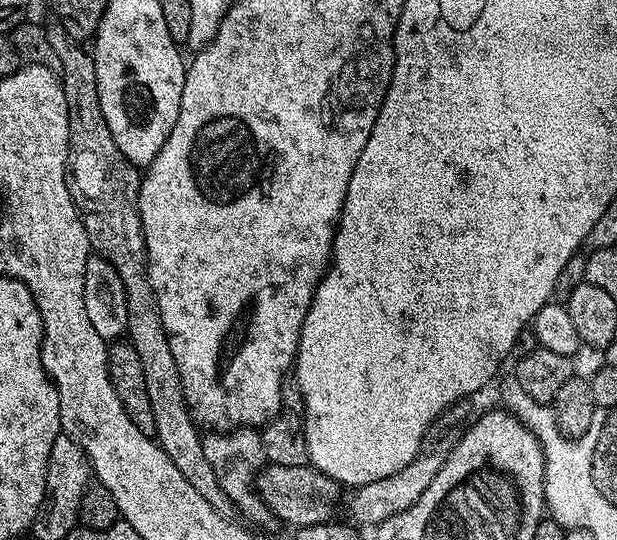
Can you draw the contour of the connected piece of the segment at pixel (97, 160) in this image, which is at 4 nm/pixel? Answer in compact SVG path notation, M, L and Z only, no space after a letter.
M58 23L47 26L50 47L54 47L54 55L58 55L60 85L66 95L68 108L68 184L72 190L72 201L80 211L80 218L88 236L91 252L97 257L106 259L114 271L118 271L118 279L122 279L122 287L126 295L126 337L138 351L138 360L142 363L142 372L146 374L146 396L150 399L150 407L154 411L155 440L160 449L166 451L170 463L182 471L186 483L210 503L218 512L225 515L233 512L231 499L222 491L222 483L218 483L218 475L214 475L214 467L206 459L206 451L202 451L202 433L192 419L184 392L182 379L178 371L178 363L174 363L174 354L170 351L168 336L162 323L160 308L154 295L154 287L148 278L148 249L144 245L144 232L140 226L140 182L142 173L135 165L131 165L118 151L118 143L114 143L114 135L110 135L110 127L106 127L106 115L102 115L102 103L98 103L98 75L94 67L91 52L83 49L77 38L71 37Z

